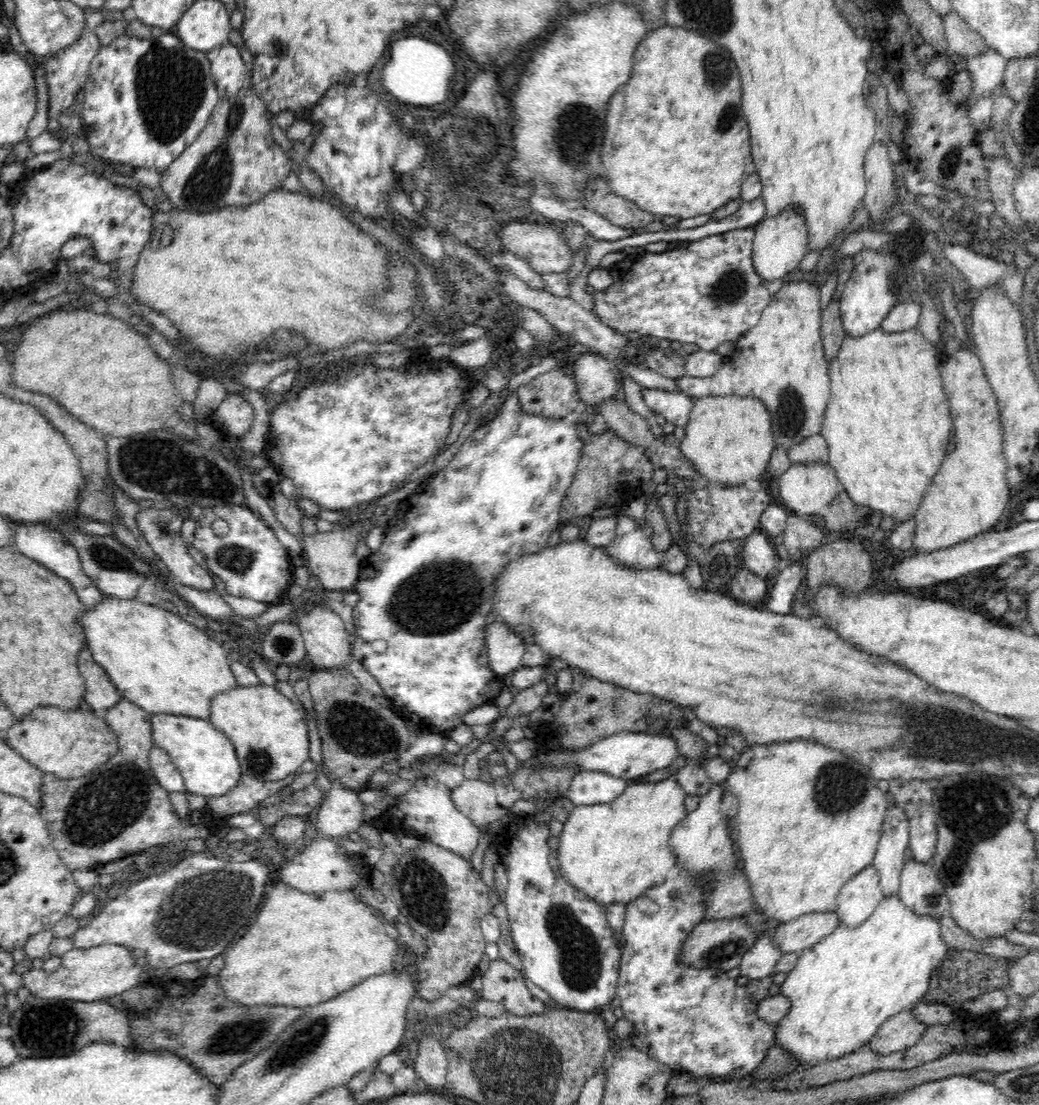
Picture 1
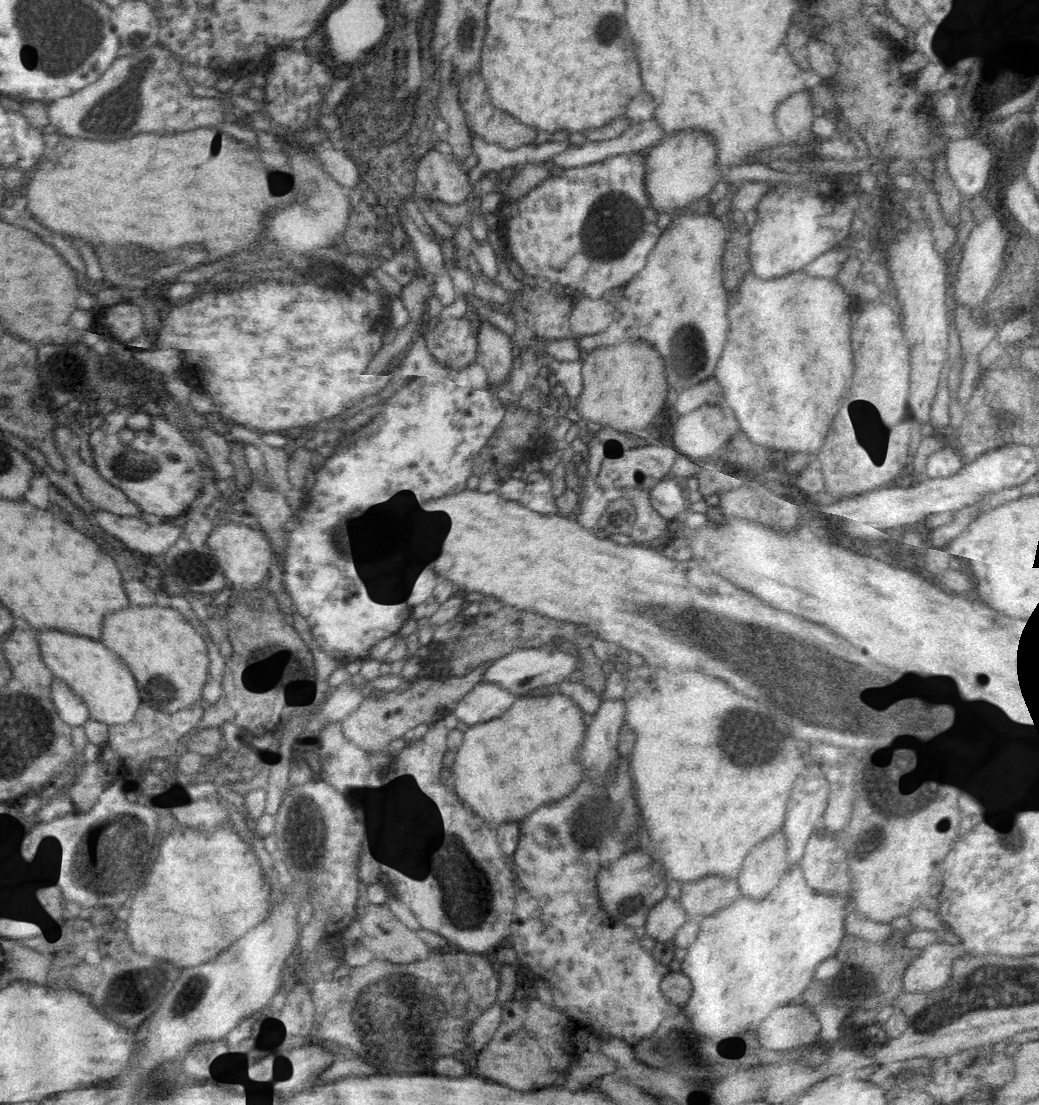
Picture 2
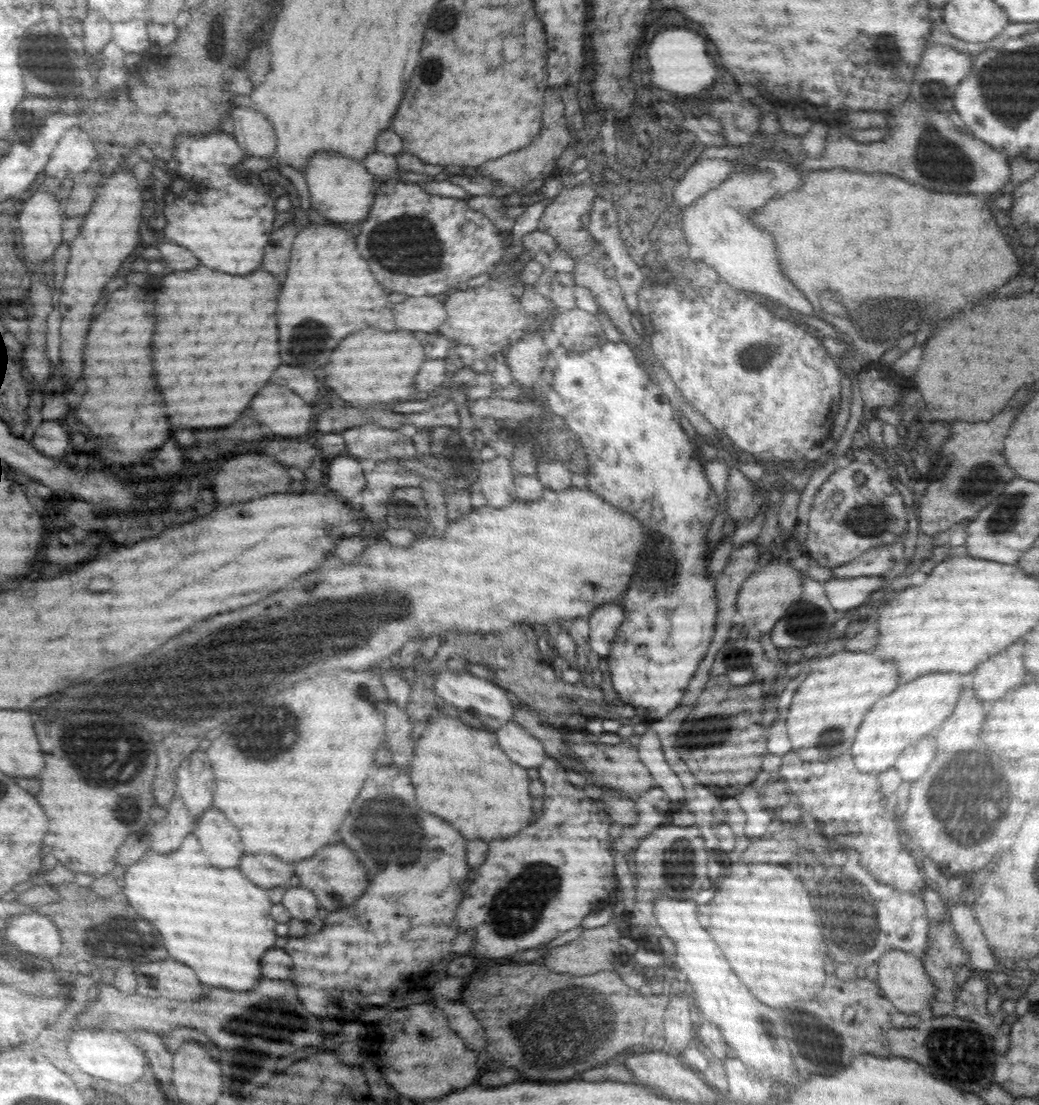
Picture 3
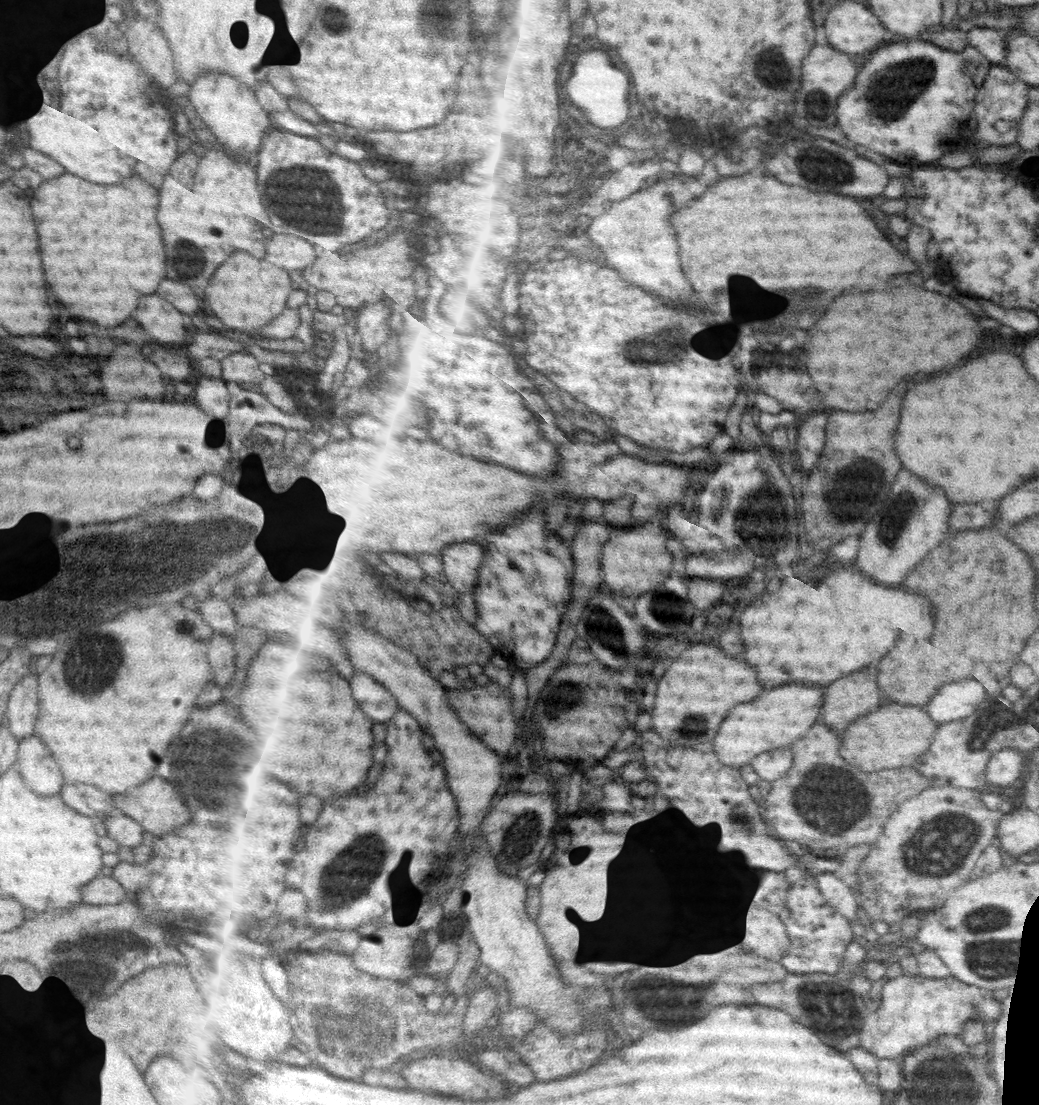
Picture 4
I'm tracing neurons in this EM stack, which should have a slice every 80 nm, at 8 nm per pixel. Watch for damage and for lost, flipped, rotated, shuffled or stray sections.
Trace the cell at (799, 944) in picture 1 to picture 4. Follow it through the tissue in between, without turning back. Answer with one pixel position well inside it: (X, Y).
(84, 799)

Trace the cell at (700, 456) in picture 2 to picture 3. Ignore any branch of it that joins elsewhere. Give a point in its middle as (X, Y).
(276, 409)

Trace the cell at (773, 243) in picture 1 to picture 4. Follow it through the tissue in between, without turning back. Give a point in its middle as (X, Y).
(232, 112)

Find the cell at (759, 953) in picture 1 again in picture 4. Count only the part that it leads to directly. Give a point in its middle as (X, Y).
(126, 832)

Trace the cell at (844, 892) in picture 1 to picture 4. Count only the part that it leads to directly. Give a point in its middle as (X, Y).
(38, 768)

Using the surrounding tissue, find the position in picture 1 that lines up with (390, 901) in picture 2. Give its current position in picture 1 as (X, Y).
(510, 959)

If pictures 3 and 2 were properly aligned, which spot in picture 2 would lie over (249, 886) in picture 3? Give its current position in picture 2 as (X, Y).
(726, 910)

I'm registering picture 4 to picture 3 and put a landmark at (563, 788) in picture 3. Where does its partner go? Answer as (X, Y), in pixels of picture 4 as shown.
(416, 744)

